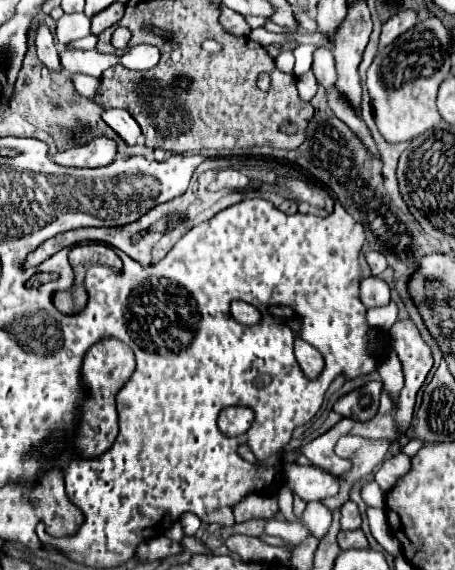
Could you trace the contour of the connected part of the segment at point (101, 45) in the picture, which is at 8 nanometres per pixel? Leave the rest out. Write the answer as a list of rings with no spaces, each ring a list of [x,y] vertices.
[[[106,28],[102,34],[98,34],[98,44],[96,44],[96,50],[100,52],[110,52],[110,54],[116,54],[116,56],[122,56],[128,52],[128,48],[124,50],[116,50],[112,44],[110,44],[110,36],[112,36],[114,28]]]

